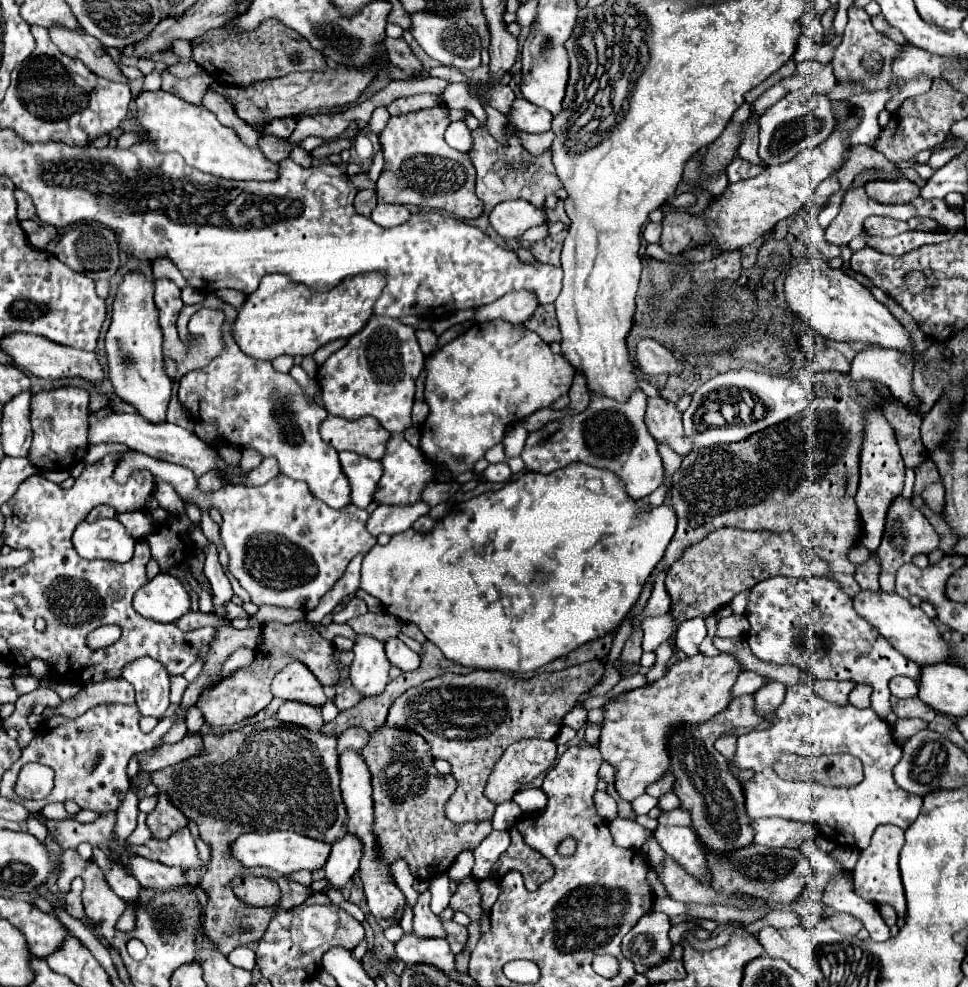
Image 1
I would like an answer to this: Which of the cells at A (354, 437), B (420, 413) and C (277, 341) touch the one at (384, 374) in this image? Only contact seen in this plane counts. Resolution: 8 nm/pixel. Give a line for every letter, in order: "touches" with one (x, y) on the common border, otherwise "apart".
A: touches (361, 417)
B: touches (410, 413)
C: touches (361, 329)

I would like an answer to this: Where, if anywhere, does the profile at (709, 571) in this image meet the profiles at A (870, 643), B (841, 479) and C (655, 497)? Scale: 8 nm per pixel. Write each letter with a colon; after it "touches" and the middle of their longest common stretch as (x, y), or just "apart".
A: touches (788, 576)
B: touches (739, 529)
C: apart

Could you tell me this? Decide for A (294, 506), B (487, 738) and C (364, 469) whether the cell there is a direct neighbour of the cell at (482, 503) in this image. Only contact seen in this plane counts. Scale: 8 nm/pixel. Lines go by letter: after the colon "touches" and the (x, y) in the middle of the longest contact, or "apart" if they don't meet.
A: touches (370, 548)
B: touches (488, 670)
C: apart

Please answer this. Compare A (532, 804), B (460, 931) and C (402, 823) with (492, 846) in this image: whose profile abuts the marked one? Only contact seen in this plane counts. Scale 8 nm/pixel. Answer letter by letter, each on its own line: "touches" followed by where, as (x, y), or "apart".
A: apart
B: apart
C: touches (483, 839)

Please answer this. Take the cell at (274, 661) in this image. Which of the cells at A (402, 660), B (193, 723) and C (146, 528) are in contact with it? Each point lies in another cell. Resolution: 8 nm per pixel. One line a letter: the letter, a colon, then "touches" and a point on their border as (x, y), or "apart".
A: apart
B: touches (201, 712)
C: apart

